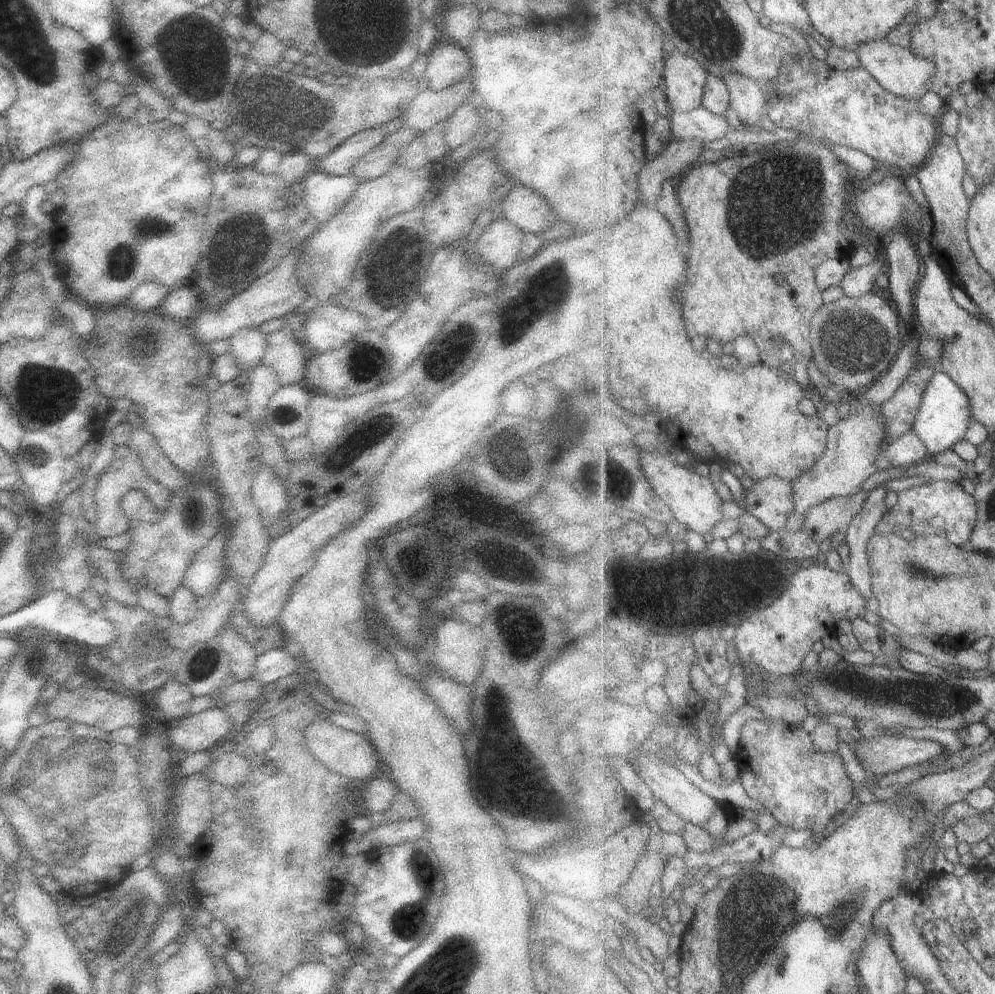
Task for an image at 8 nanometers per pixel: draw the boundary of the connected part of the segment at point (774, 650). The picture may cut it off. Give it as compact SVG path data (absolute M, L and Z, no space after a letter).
M808 563L786 583L782 594L769 607L755 610L735 628L732 644L741 663L761 667L769 673L789 675L797 672L812 643L824 635L824 628L839 620L862 617L865 598L852 586L845 572L832 570L827 564Z

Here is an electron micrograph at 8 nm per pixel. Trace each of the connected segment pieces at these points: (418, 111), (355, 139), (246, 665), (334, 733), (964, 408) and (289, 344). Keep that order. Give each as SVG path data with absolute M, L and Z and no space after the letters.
M469 77L439 91L422 85L412 104L401 116L401 127L425 133L425 130L435 124L445 121L461 104L470 99L473 90Z
M385 126L360 131L347 138L338 148L335 148L334 152L331 152L331 155L316 162L313 171L322 171L335 177L350 174L359 158L379 146L387 134Z
M226 621L217 632L218 644L230 659L230 675L233 681L252 678L257 654L253 648Z
M330 720L314 723L304 731L304 740L309 753L325 768L341 774L347 780L353 780L355 784L351 784L351 788L354 790L375 776L377 764L380 762L376 750L365 738L367 736L344 730Z
M937 370L927 384L912 432L925 444L929 457L934 458L934 455L952 449L960 442L972 420L967 394L946 373Z
M286 324L267 335L261 363L272 369L280 387L292 383L307 386L304 377L308 358L298 331Z

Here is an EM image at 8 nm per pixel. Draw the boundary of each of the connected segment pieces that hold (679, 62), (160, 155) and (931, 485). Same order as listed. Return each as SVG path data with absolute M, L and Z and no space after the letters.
M675 48L669 58L667 57L664 65L663 87L661 89L669 108L675 113L685 113L702 107L708 78L706 69L695 58L683 55Z
M111 115L107 121L104 121L93 131L89 131L80 140L76 145L76 151L72 152L72 159L56 177L56 183L57 188L61 189L65 195L65 204L60 208L55 208L49 215L55 232L50 237L46 248L56 263L58 278L63 282L64 289L71 295L78 297L81 303L91 309L95 307L113 309L118 305L123 305L131 292L134 292L135 288L138 288L142 283L156 283L173 291L191 280L191 274L193 274L200 258L200 241L214 187L207 162L198 154L183 126L171 124L162 115L151 118L143 125L139 125L135 117L123 119L119 115Z
M927 481L897 494L897 503L883 516L876 527L876 534L893 534L906 540L920 535L943 536L958 546L967 545L974 535L978 524L978 505L975 498L967 494L959 483Z

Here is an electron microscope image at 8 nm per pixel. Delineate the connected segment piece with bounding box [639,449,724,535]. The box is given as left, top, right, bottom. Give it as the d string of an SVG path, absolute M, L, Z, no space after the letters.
M657 449L657 452L641 450L641 452L639 452L641 471L647 476L647 480L651 482L651 486L653 486L653 490L655 490L657 496L659 496L667 506L670 507L670 510L676 517L675 520L681 522L685 527L704 535L706 532L709 532L715 524L724 519L720 510L720 505L723 500L717 495L714 483L711 482L708 477L696 474L690 466L685 467L681 464L676 464L672 456L659 454L659 451L661 450Z

